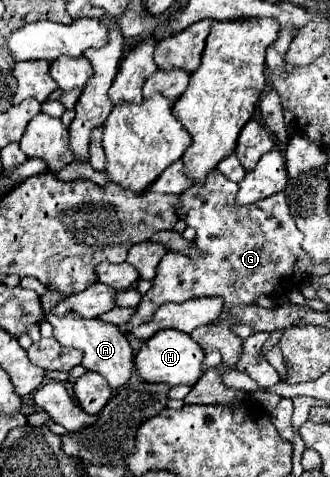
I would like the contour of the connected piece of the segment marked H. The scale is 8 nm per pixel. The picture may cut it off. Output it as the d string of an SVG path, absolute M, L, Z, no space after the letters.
M161 330L143 342L141 350L135 356L135 368L145 382L165 382L169 386L179 386L179 384L193 386L201 378L203 356L205 354L201 346L189 334L179 330Z

